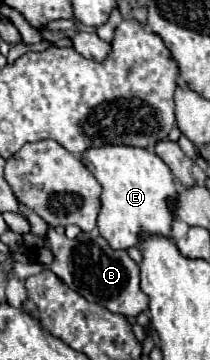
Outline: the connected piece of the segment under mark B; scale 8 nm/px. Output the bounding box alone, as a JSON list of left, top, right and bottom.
[48,227,148,317]

